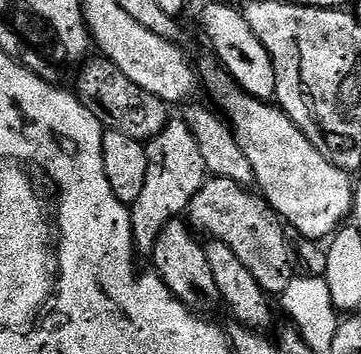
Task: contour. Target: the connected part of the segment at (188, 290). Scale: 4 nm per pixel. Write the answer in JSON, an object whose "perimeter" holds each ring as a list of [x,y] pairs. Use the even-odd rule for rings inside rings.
{"perimeter":[[[176,219],[161,231],[155,244],[155,250],[149,254],[155,260],[154,272],[167,284],[169,291],[185,307],[189,307],[200,315],[211,315],[215,308],[220,308],[217,283],[213,279],[213,270],[209,267],[209,259],[204,242],[198,241],[190,224],[186,220]]]}

